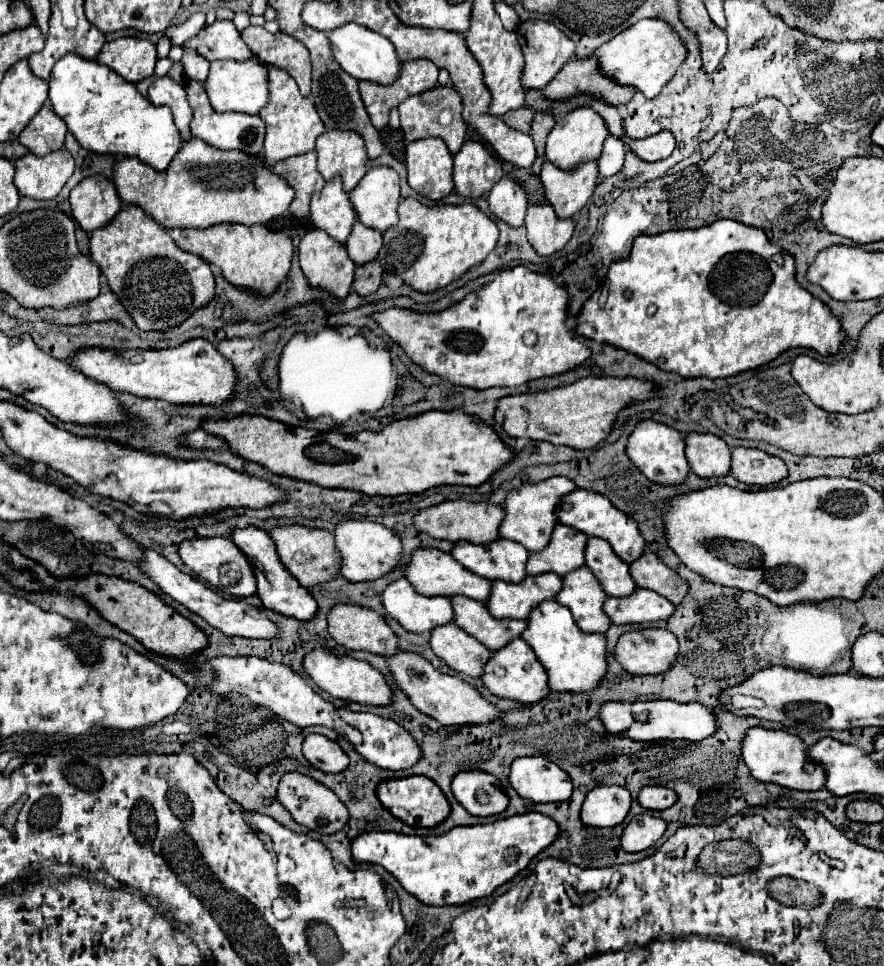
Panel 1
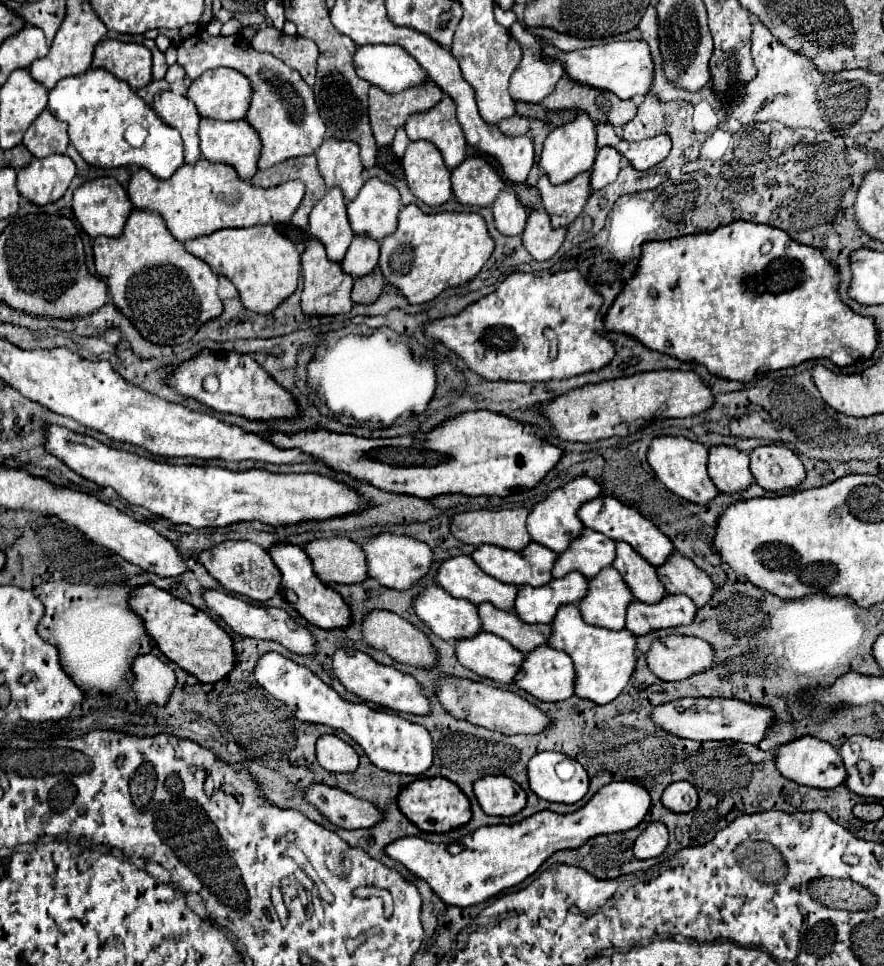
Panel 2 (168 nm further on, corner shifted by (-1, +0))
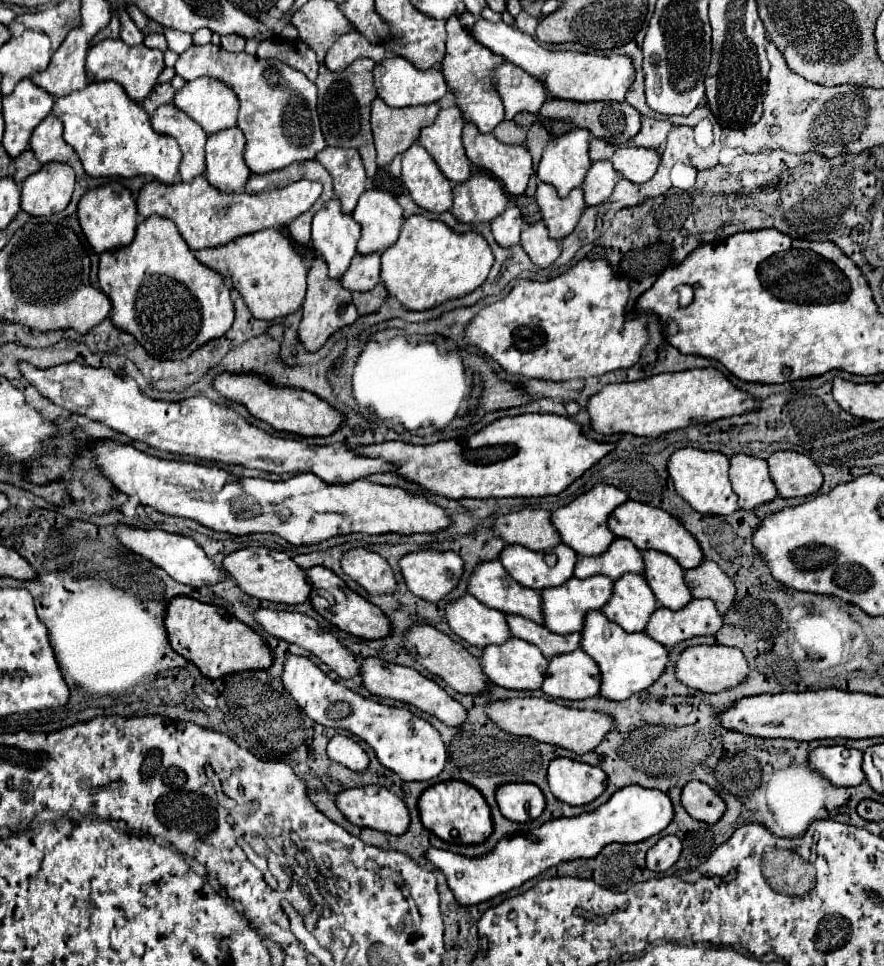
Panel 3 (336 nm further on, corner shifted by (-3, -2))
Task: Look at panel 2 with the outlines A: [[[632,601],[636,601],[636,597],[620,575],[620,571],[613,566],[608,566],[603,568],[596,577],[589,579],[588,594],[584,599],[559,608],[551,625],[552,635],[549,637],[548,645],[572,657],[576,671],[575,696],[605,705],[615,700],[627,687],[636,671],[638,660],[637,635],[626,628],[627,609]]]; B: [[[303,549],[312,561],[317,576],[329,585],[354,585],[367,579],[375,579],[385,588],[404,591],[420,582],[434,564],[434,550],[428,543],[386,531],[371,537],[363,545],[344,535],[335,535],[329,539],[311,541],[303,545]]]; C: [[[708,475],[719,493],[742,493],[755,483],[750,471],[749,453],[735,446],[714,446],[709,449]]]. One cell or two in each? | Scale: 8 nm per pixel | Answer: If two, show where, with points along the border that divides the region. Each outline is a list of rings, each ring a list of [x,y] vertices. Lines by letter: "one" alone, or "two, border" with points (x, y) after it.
A: two, border (577, 603), (576, 605), (581, 616), (588, 623), (615, 630), (625, 627)
B: two, border (362, 545), (361, 548), (367, 563), (369, 578)
C: one

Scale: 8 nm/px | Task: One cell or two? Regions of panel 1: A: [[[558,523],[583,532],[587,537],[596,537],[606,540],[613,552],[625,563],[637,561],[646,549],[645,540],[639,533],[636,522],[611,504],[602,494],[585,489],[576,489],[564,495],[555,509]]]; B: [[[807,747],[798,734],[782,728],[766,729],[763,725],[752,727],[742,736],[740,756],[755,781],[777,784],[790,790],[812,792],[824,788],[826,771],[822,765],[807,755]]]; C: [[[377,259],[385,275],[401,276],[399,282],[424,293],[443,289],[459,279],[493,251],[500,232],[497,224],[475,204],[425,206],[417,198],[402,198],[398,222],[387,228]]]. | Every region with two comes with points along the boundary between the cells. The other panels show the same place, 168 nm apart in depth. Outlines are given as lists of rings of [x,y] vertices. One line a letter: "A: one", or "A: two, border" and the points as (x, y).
A: one
B: one
C: one

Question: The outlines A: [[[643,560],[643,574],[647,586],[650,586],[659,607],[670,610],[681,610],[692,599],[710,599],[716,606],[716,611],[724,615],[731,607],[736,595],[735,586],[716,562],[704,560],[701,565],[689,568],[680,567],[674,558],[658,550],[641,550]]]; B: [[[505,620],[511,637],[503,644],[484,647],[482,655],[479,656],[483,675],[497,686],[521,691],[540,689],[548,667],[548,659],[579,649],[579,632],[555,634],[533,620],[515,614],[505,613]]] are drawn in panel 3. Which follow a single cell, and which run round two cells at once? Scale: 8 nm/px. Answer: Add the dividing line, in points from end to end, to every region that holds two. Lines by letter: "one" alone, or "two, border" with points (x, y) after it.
A: two, border (684, 569), (682, 576), (693, 598)
B: two, border (511, 637), (518, 637), (533, 643), (547, 659)

